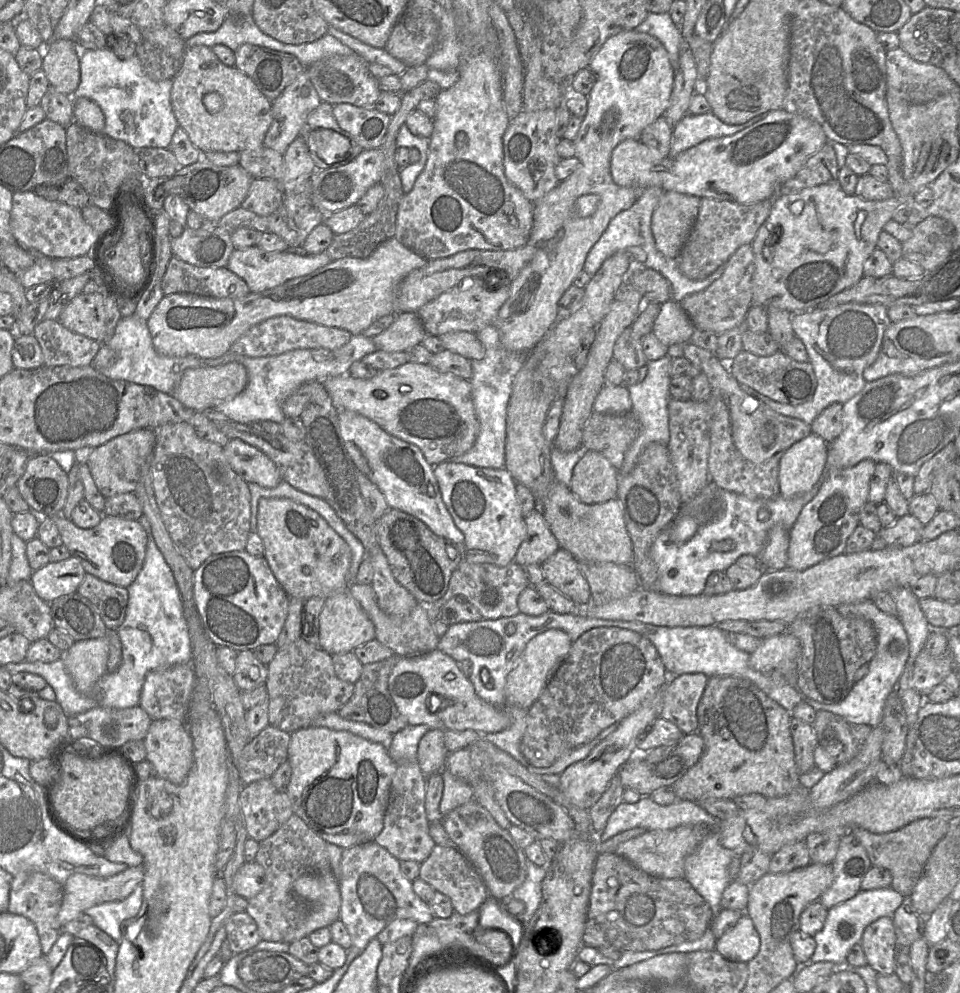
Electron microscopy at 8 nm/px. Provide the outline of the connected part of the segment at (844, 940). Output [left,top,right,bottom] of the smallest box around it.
[810,887,904,968]

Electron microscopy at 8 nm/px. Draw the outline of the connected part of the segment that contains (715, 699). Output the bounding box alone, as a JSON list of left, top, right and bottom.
[672,676,799,802]

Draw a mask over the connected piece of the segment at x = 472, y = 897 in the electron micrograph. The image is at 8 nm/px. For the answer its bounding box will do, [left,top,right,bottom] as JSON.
[419,845,488,915]

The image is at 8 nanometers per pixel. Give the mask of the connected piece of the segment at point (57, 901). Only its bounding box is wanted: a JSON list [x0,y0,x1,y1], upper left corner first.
[8,871,63,956]

